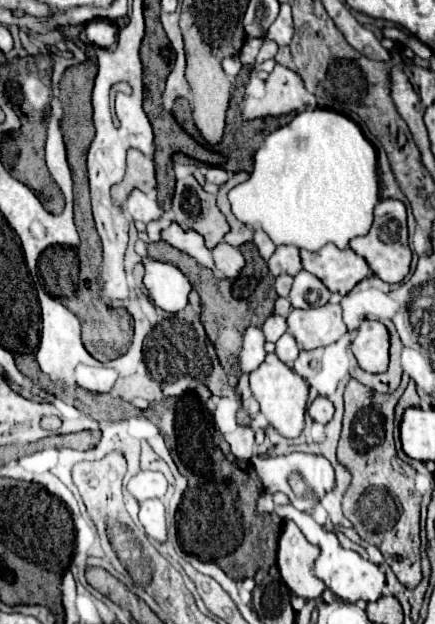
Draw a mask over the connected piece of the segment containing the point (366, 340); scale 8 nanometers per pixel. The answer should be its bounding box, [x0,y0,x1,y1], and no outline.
[351,320,389,372]

